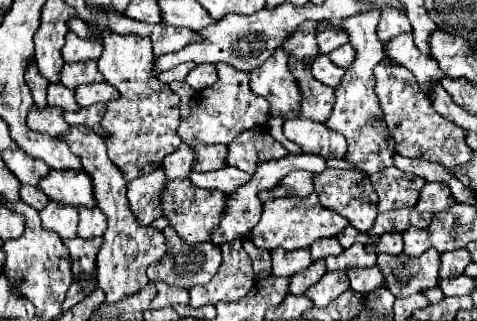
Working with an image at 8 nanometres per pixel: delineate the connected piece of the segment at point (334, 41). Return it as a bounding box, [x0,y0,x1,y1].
[318,29,348,55]

